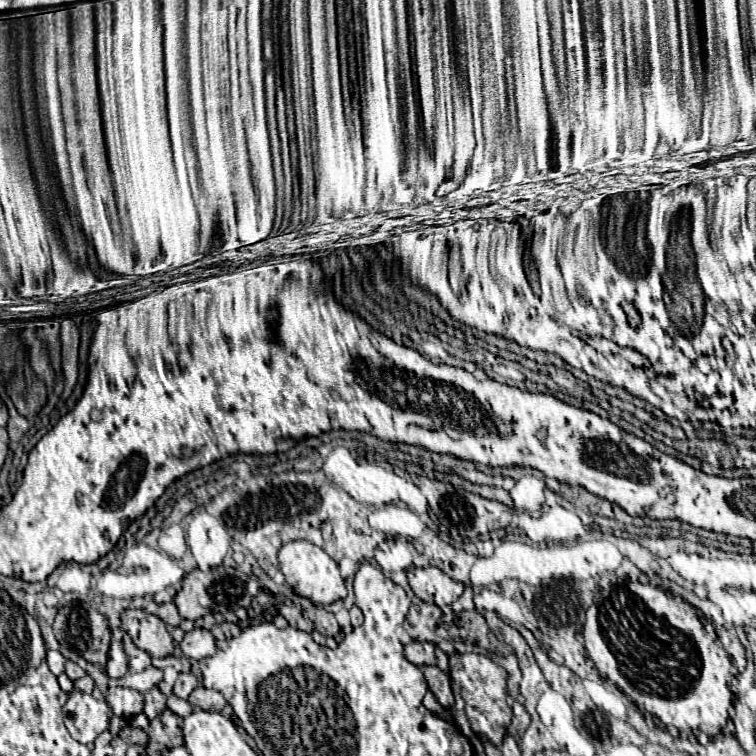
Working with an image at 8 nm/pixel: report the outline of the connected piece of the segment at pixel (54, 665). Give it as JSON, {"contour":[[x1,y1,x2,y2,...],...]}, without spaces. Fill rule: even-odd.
{"contour":[[47,650,47,664,49,664,49,670,59,676,63,672,63,666,65,666,65,658,61,652,57,650]]}

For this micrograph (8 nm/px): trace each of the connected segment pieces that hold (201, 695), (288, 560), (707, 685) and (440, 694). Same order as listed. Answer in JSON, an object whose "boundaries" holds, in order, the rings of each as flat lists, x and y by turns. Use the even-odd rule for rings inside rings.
{"boundaries":[[[203,686,195,688,189,696,189,702,201,710,207,710,207,712,221,712,223,706,227,704,225,698,217,692,217,690,207,690]],[[295,540,285,544,279,550,279,570,285,576,285,582,303,598,309,598,317,606,333,604,335,600,343,600,347,596,345,582,339,574,337,562,327,556,319,546,307,542,307,540]],[[641,582,609,584,595,594,593,604,587,608,583,638,589,658,595,662,601,676,615,682,637,706,657,716,663,724,685,724,695,734,717,736,729,718,733,692,727,684,731,672,731,658,721,646,715,632,707,632,701,624,697,610,691,604,679,604,669,592,657,586,643,586]],[[423,666,423,674,425,674,429,690,437,698,437,702,445,710,453,710,455,702,453,702,453,690,451,690,451,682,449,682,447,674,443,670,439,670,437,666]]]}

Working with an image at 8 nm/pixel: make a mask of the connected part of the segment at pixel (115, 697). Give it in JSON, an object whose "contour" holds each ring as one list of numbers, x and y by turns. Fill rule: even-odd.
{"contour":[[109,688,105,696,113,714,123,718,133,718,143,712,143,694,131,688]]}

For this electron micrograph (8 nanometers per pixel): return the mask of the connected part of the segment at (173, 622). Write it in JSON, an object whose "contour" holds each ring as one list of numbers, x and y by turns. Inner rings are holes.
{"contour":[[167,602,167,604,159,604,157,612,155,612,167,626,179,626,181,624,181,616,177,612,177,606,173,602]]}

